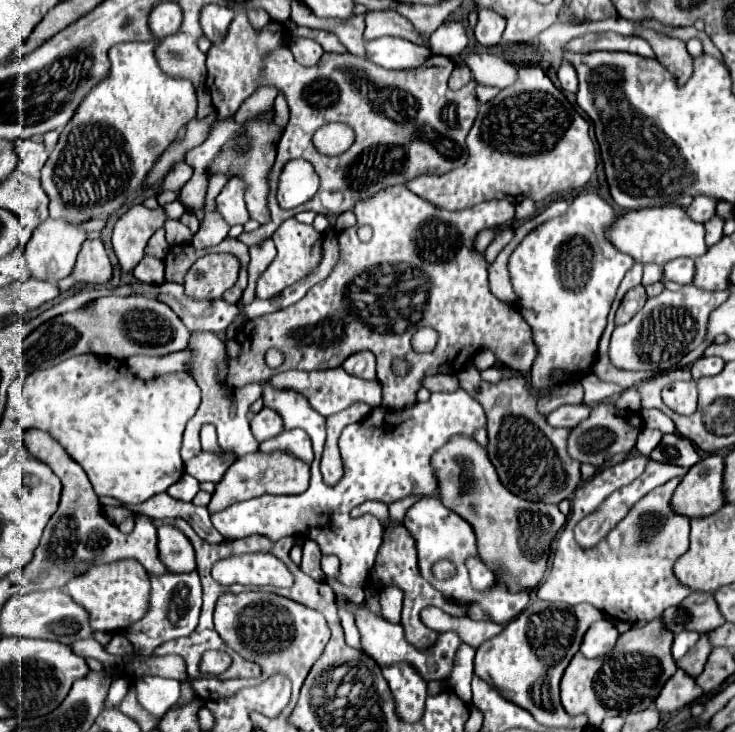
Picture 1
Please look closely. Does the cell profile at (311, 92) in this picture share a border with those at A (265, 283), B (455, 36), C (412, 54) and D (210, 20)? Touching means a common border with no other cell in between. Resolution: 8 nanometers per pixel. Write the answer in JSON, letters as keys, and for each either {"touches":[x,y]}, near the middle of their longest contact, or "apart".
{"A":{"touches":[280,224]},"B":{"touches":[443,55]},"C":{"touches":[397,69]},"D":{"touches":[226,30]}}

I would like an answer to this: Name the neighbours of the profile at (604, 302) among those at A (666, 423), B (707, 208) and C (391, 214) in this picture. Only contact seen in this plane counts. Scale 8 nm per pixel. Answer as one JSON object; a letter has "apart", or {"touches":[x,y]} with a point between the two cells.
{"A":"apart","B":"apart","C":{"touches":[532,336]}}

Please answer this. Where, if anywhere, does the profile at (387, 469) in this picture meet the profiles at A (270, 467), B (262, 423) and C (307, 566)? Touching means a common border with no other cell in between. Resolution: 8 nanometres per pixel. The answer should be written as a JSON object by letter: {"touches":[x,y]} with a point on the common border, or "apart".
{"A":{"touches":[269,494]},"B":{"touches":[277,414]},"C":{"touches":[315,542]}}

